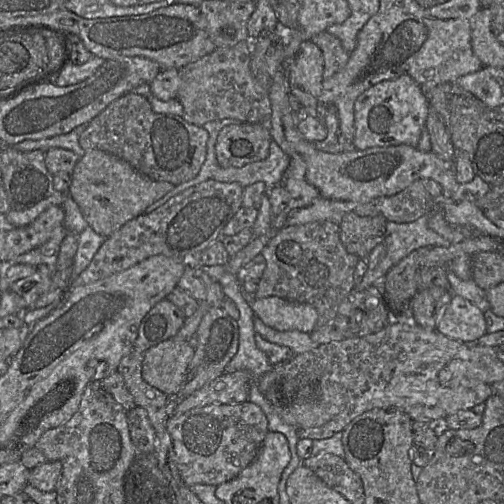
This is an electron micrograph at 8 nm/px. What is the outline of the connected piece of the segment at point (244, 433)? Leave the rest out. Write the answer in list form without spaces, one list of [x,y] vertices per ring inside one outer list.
[[[250,401],[239,404],[209,404],[179,416],[171,415],[166,428],[172,439],[175,463],[183,482],[188,487],[195,484],[218,486],[235,478],[255,459],[269,432],[266,415],[258,405]]]

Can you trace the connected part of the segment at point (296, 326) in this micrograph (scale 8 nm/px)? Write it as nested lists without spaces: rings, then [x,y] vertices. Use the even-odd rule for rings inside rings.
[[[276,296],[256,299],[250,307],[265,325],[278,331],[298,330],[310,333],[315,329],[318,317],[312,305]]]

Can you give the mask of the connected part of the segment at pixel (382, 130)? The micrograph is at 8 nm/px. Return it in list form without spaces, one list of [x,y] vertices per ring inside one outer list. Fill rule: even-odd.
[[[410,76],[380,82],[354,103],[354,145],[357,150],[401,144],[417,147],[429,111],[422,88]]]

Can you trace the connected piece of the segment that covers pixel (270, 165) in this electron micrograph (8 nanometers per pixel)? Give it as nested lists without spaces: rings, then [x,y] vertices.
[[[231,118],[205,123],[202,127],[208,133],[208,140],[206,144],[206,159],[197,176],[187,182],[174,186],[174,188],[171,191],[169,191],[165,196],[163,196],[161,199],[157,200],[156,202],[148,206],[144,211],[144,214],[151,213],[155,209],[165,204],[172,197],[206,180],[216,180],[218,182],[226,182],[226,183],[237,182],[243,188],[249,185],[252,185],[256,182],[264,182],[265,185],[267,186],[267,189],[272,188],[279,184],[283,184],[286,171],[290,165],[290,157],[283,152],[283,150],[274,140],[272,140],[270,143],[268,157],[262,161],[250,163],[240,168],[222,168],[218,164],[216,159],[216,154],[215,154],[215,144],[216,144],[217,136],[223,127],[229,126],[232,124],[237,124],[237,123],[241,123],[241,122]]]

